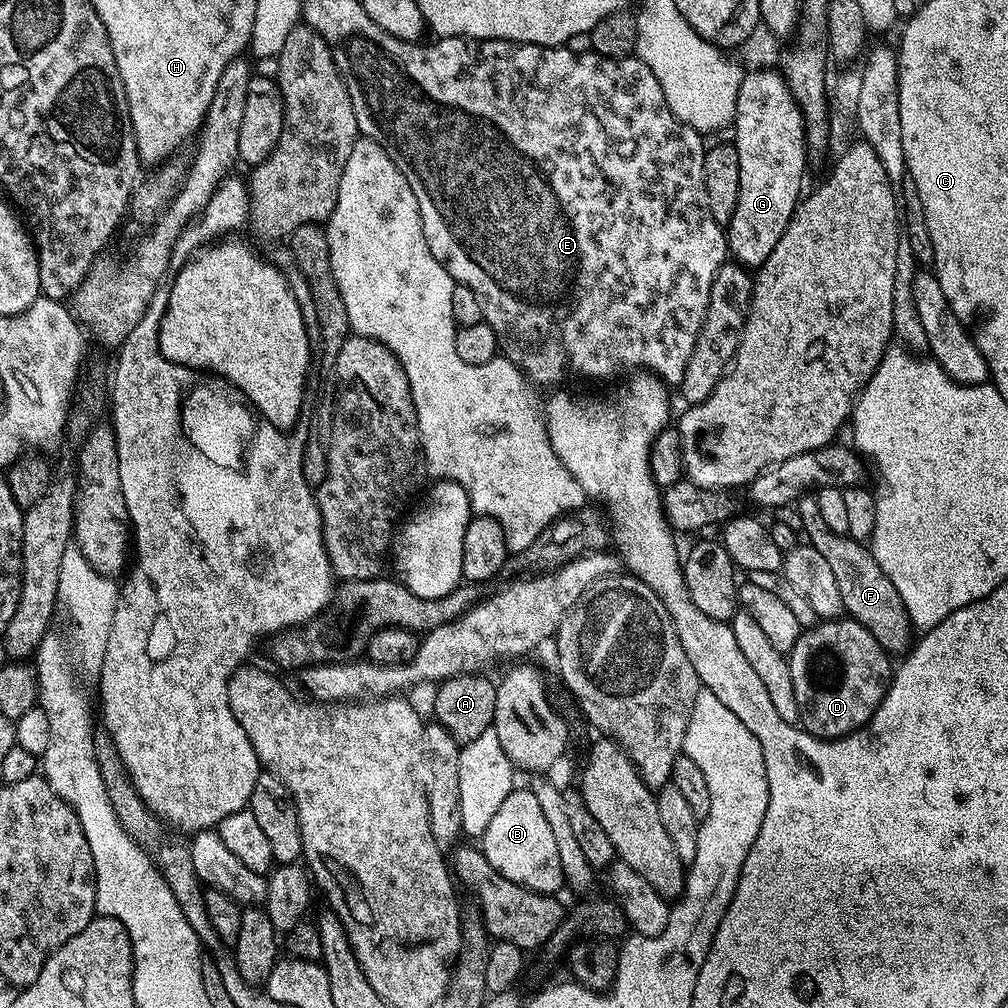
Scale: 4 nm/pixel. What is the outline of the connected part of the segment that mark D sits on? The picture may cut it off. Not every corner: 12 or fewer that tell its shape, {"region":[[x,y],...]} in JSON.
{"region":[[857,620],[801,631],[787,662],[799,723],[864,727],[892,683]]}

